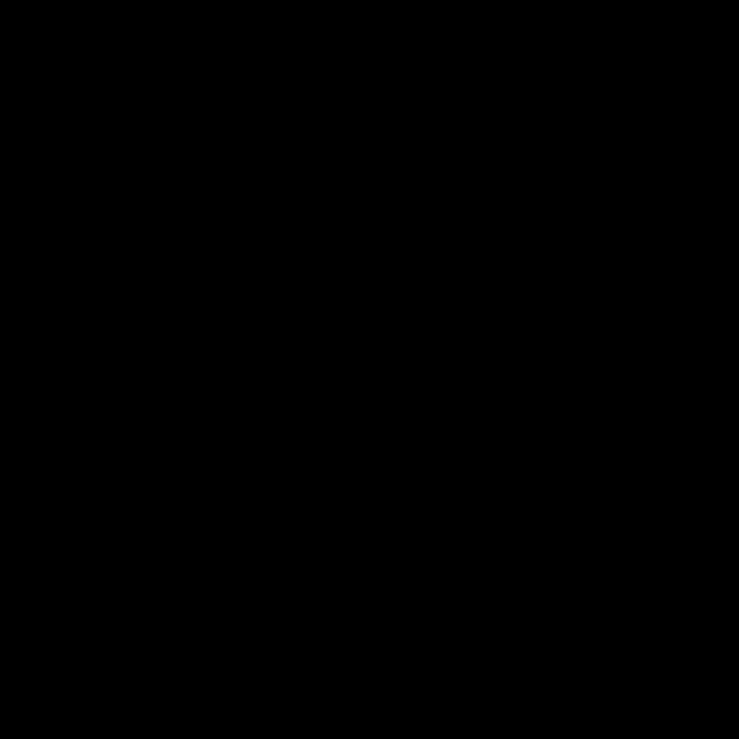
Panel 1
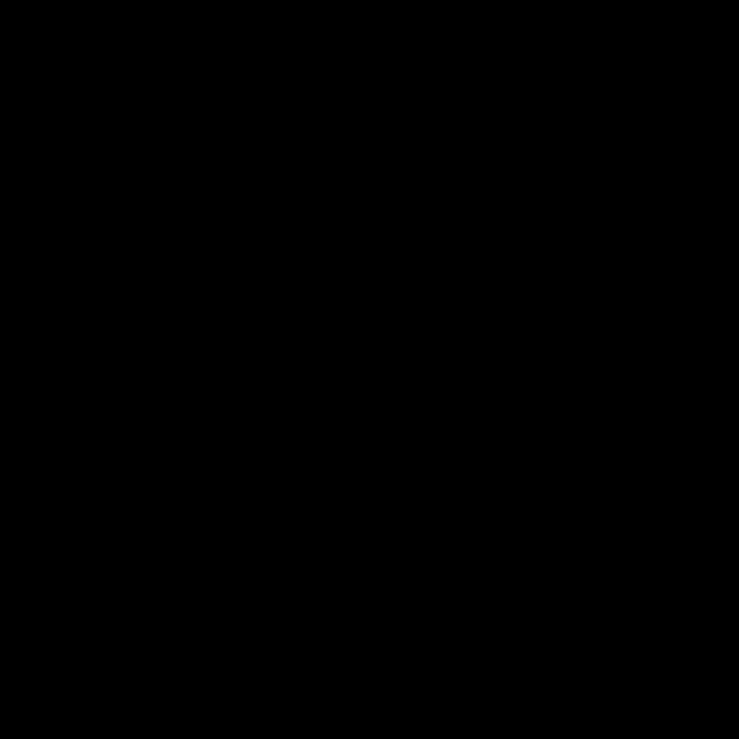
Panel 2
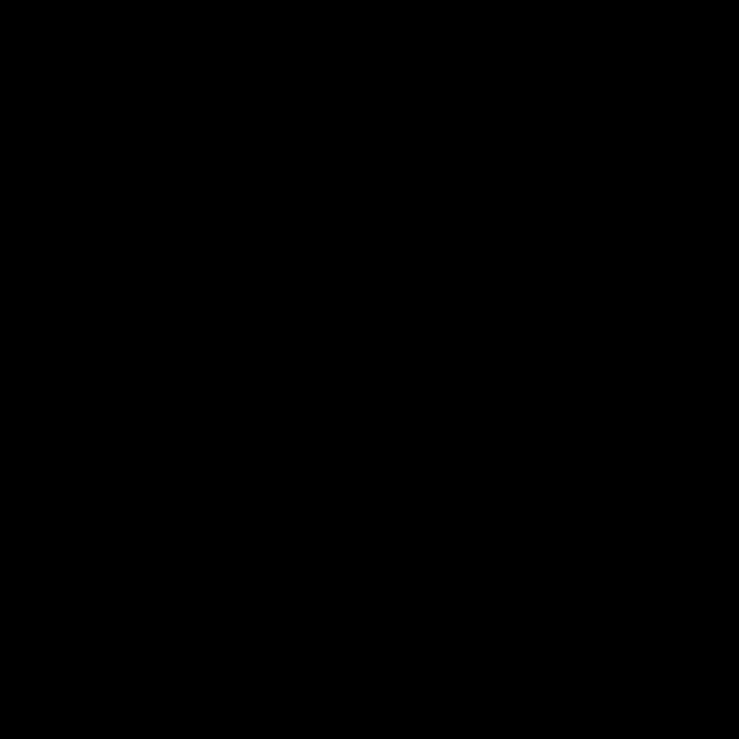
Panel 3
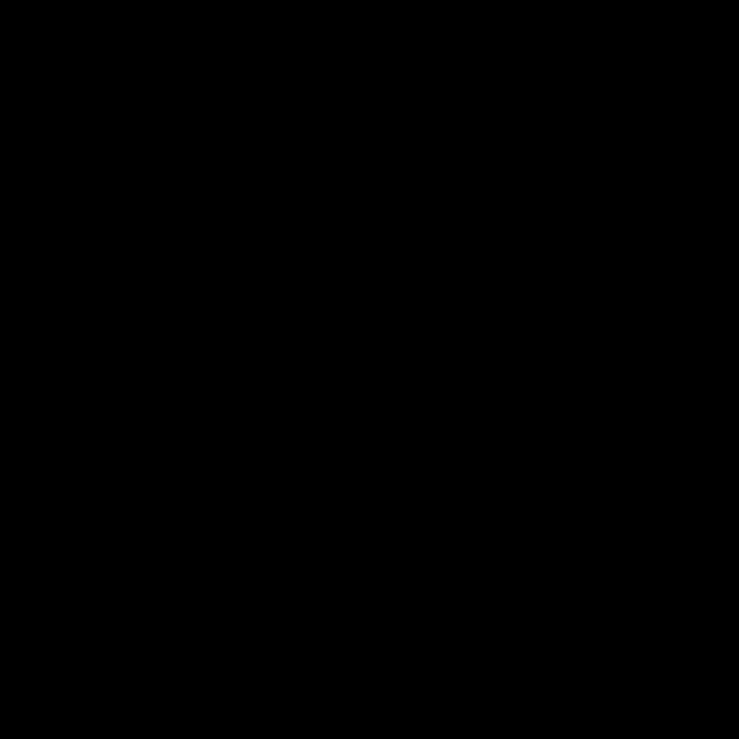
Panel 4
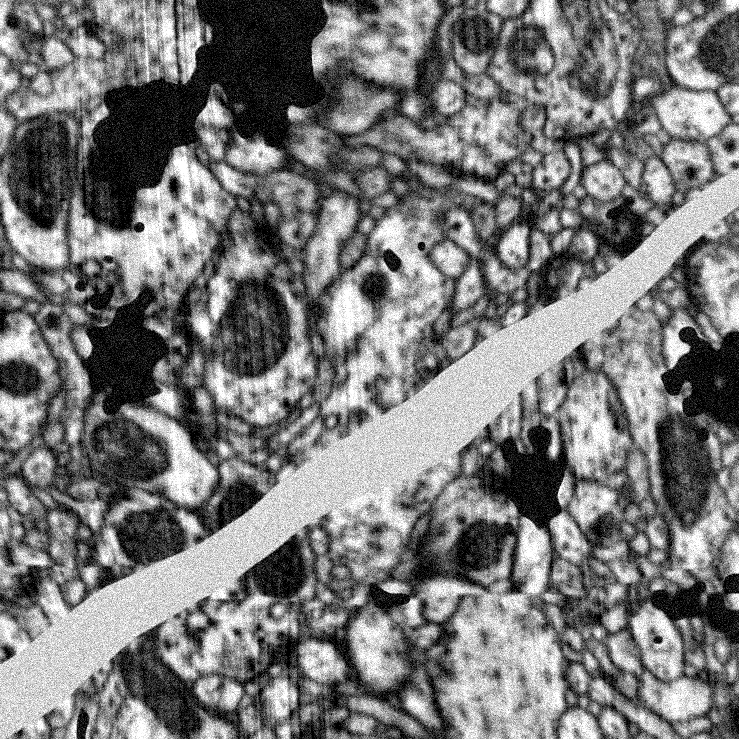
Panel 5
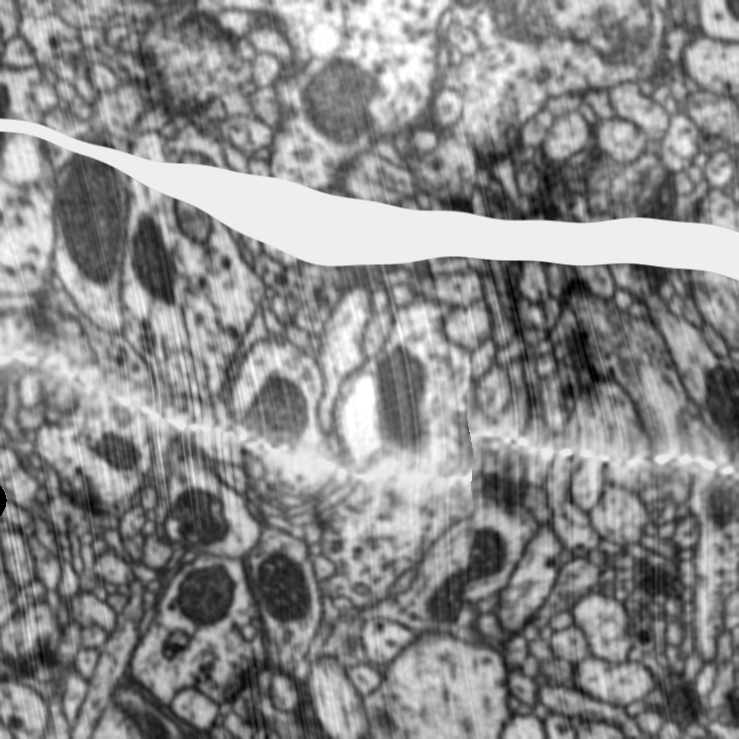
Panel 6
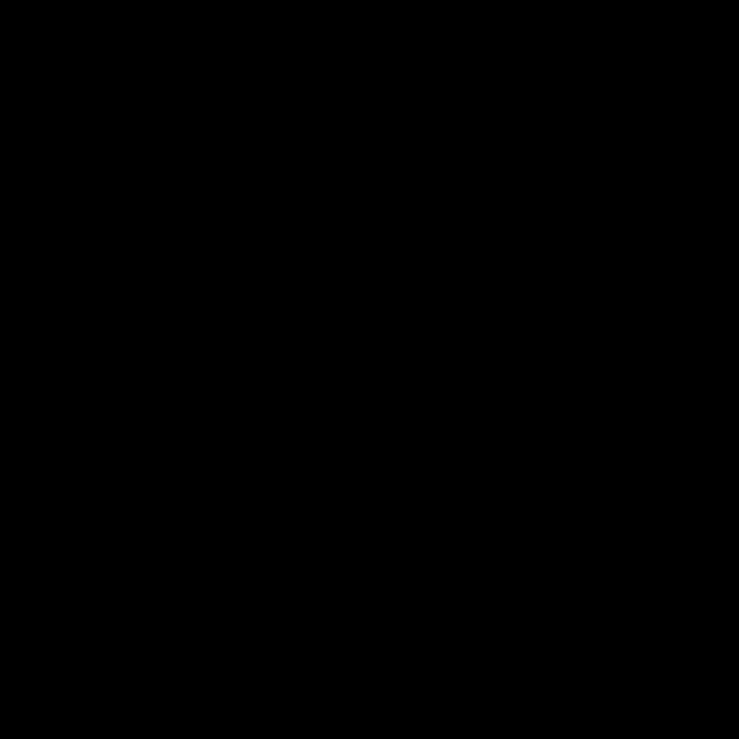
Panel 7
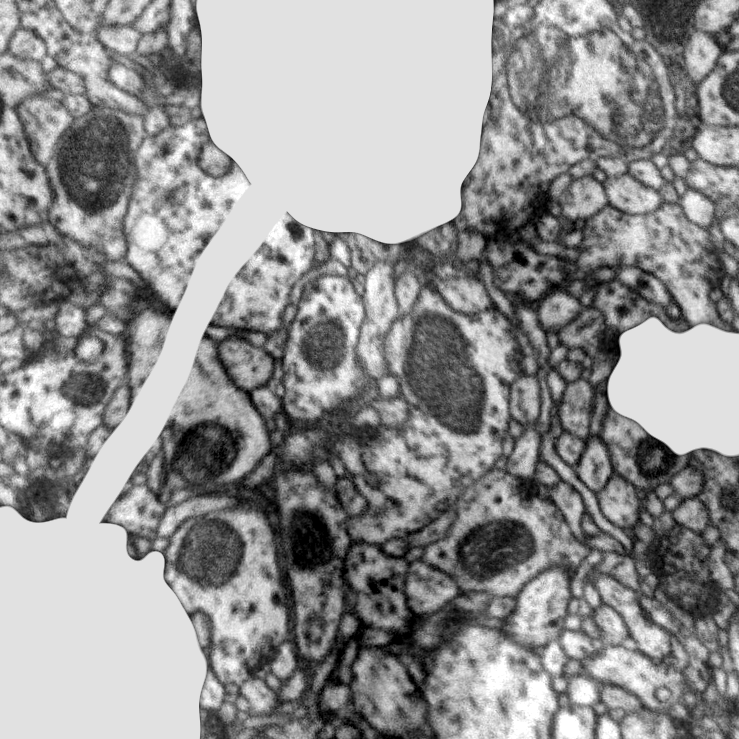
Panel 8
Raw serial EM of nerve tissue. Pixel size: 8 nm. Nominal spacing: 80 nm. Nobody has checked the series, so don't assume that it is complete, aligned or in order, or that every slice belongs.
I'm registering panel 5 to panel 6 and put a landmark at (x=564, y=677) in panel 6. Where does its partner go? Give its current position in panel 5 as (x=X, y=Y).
(x=621, y=684)

